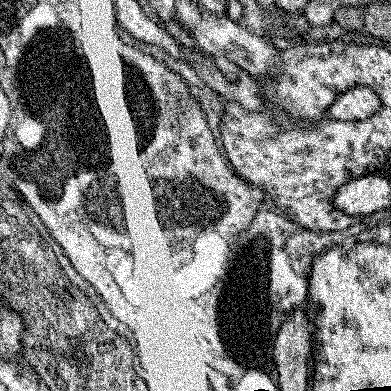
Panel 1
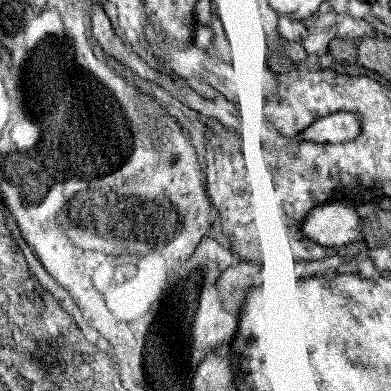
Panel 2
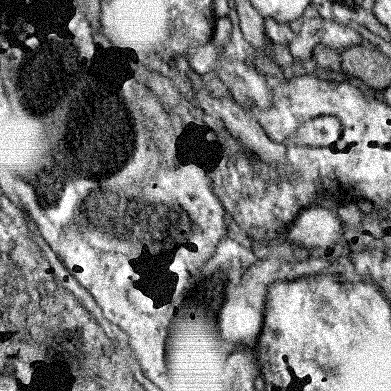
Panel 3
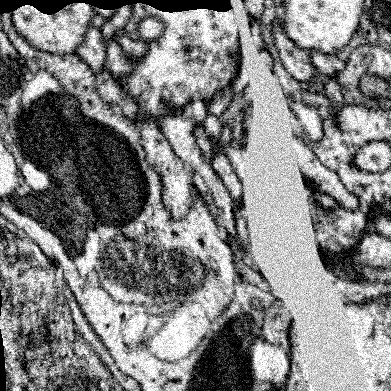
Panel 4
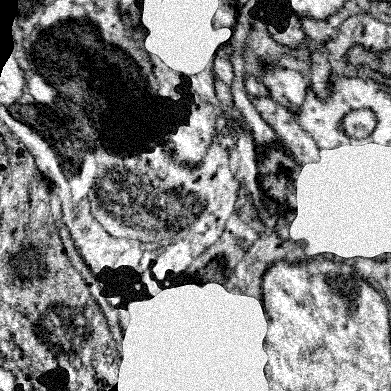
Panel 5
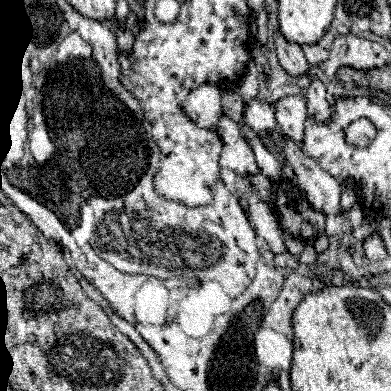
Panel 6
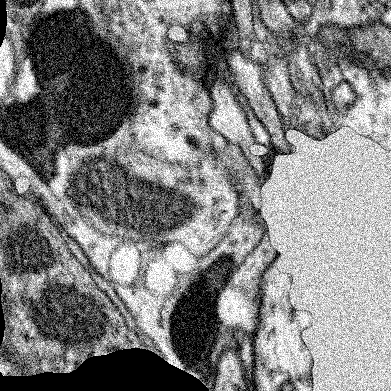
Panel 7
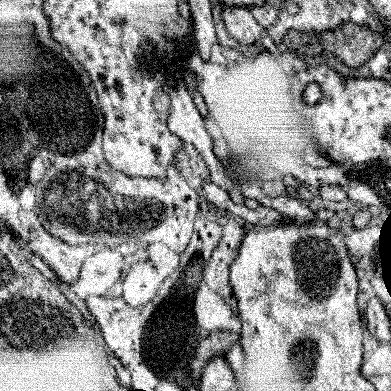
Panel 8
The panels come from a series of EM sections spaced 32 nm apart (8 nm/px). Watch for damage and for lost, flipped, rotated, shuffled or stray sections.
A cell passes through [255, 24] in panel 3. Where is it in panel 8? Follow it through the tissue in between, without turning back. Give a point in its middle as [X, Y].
[240, 22]

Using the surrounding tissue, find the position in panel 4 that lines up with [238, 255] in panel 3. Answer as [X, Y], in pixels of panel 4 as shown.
[257, 296]

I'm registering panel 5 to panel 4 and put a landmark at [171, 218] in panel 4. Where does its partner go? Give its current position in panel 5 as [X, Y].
[183, 155]

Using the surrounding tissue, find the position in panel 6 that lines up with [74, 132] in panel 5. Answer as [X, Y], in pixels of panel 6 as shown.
[72, 189]

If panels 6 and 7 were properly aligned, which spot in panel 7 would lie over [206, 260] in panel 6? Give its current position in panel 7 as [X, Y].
[175, 219]

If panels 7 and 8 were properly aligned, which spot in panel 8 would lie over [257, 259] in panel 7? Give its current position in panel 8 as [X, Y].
[223, 254]

